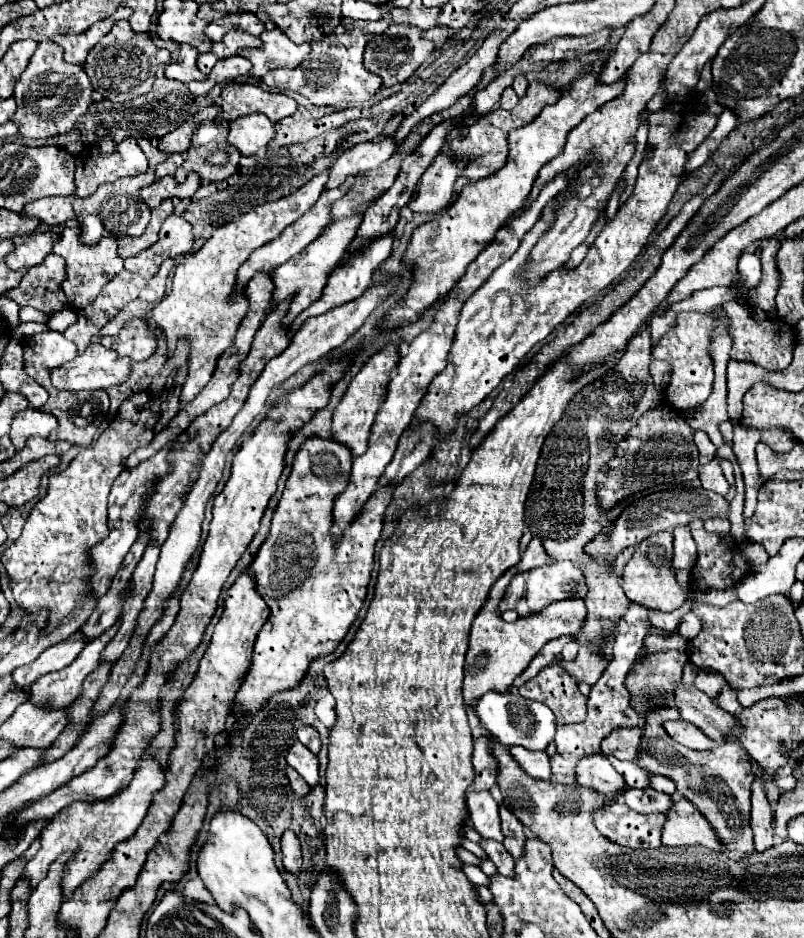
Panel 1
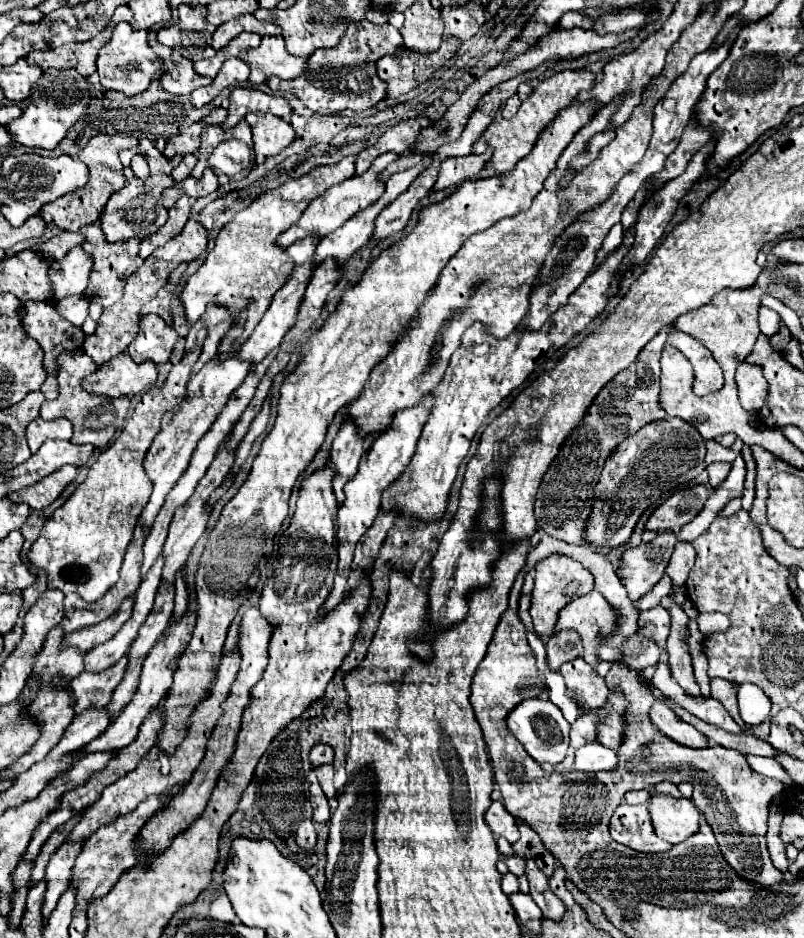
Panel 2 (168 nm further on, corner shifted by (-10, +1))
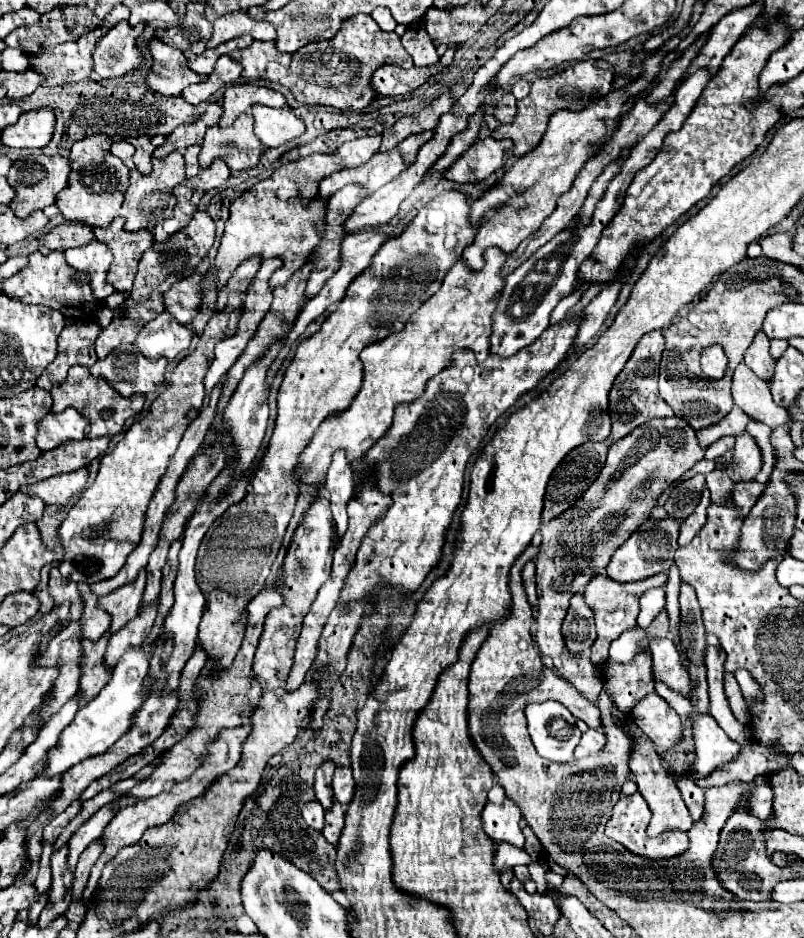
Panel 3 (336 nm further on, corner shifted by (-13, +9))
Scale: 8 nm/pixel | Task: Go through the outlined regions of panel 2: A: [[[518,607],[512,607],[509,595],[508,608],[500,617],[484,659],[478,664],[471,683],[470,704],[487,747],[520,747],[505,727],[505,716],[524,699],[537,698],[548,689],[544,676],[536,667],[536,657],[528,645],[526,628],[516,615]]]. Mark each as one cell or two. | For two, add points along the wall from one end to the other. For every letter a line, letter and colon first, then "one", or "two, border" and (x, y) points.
A: one

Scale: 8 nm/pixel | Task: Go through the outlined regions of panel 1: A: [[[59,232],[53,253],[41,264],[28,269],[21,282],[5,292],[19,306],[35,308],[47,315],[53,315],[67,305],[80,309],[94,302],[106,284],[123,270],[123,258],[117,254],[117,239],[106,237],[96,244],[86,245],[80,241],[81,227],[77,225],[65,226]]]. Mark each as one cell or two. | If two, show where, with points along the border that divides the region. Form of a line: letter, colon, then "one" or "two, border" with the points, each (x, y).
A: two, border (53, 253), (57, 253), (65, 262), (66, 277), (61, 283), (61, 288), (68, 304)

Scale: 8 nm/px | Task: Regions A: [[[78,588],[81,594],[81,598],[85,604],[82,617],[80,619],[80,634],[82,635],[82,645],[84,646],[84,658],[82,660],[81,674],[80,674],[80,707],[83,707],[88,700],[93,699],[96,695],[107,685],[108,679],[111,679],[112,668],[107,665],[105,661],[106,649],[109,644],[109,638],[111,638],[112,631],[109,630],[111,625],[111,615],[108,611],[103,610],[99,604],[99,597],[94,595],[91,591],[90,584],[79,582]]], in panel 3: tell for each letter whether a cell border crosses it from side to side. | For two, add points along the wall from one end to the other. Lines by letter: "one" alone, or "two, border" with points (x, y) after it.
A: two, border (108, 630), (97, 639), (86, 639), (83, 641)

